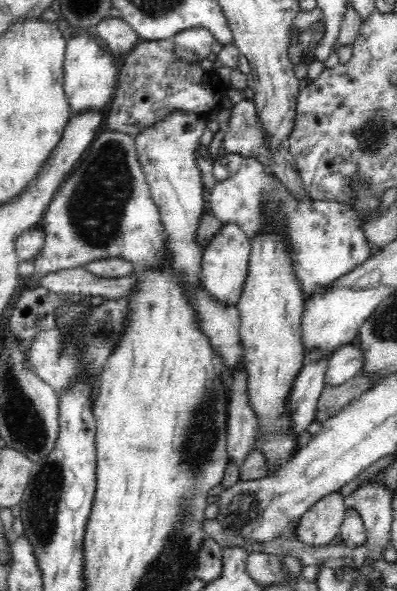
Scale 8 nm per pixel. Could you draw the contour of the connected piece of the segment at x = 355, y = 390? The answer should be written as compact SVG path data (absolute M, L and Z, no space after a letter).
M356 375L341 385L331 385L325 382L316 405L314 420L322 426L328 418L362 395L365 388L369 388L369 378L363 377L363 375Z

